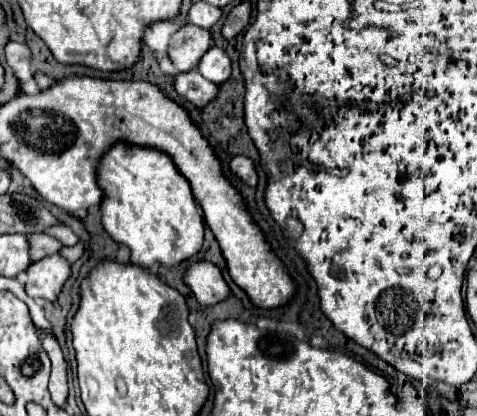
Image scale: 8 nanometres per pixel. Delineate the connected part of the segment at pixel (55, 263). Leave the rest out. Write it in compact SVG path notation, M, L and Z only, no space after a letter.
M53 254L39 262L33 262L27 270L27 296L57 300L69 276L71 264L61 254Z

